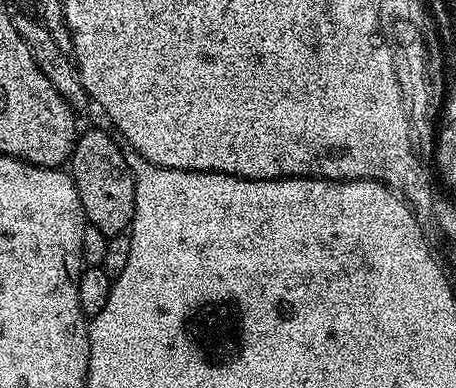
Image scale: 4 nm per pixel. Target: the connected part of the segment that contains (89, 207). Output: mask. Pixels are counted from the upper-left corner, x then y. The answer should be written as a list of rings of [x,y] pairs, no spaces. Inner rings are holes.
[[[89,130],[86,134],[84,131],[78,137],[71,159],[71,177],[83,204],[86,223],[106,236],[112,236],[124,234],[132,227],[135,216],[135,184],[131,168],[127,168],[122,143],[106,130]]]

